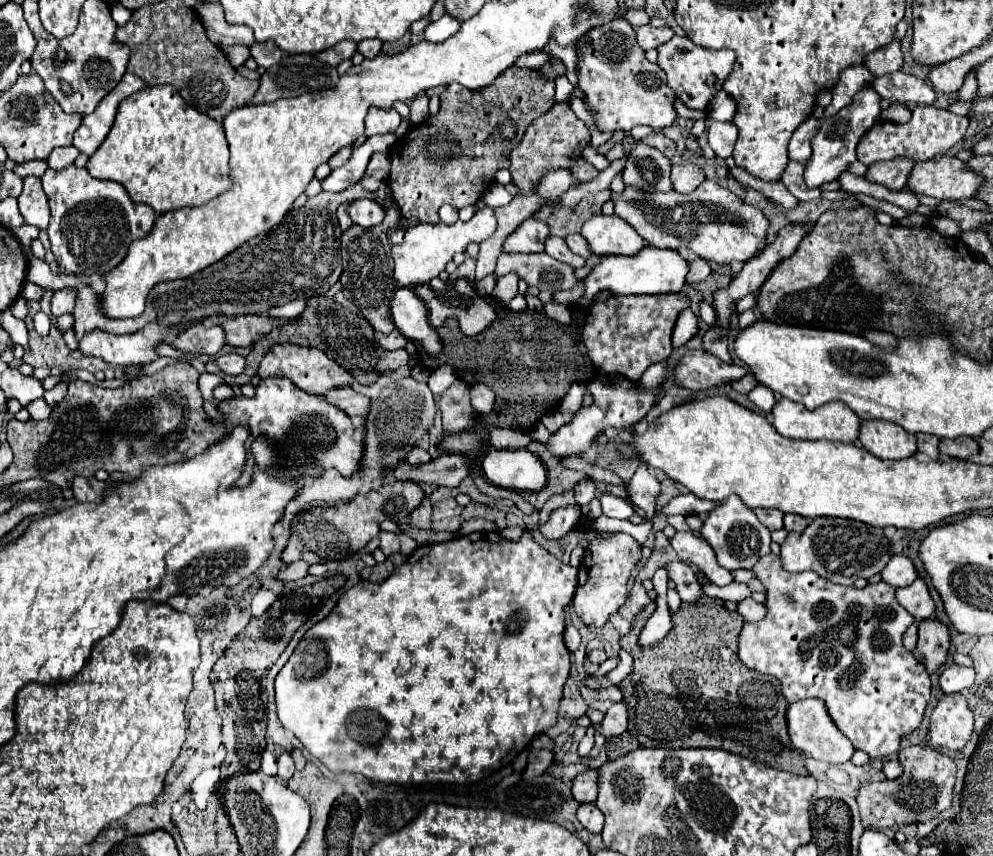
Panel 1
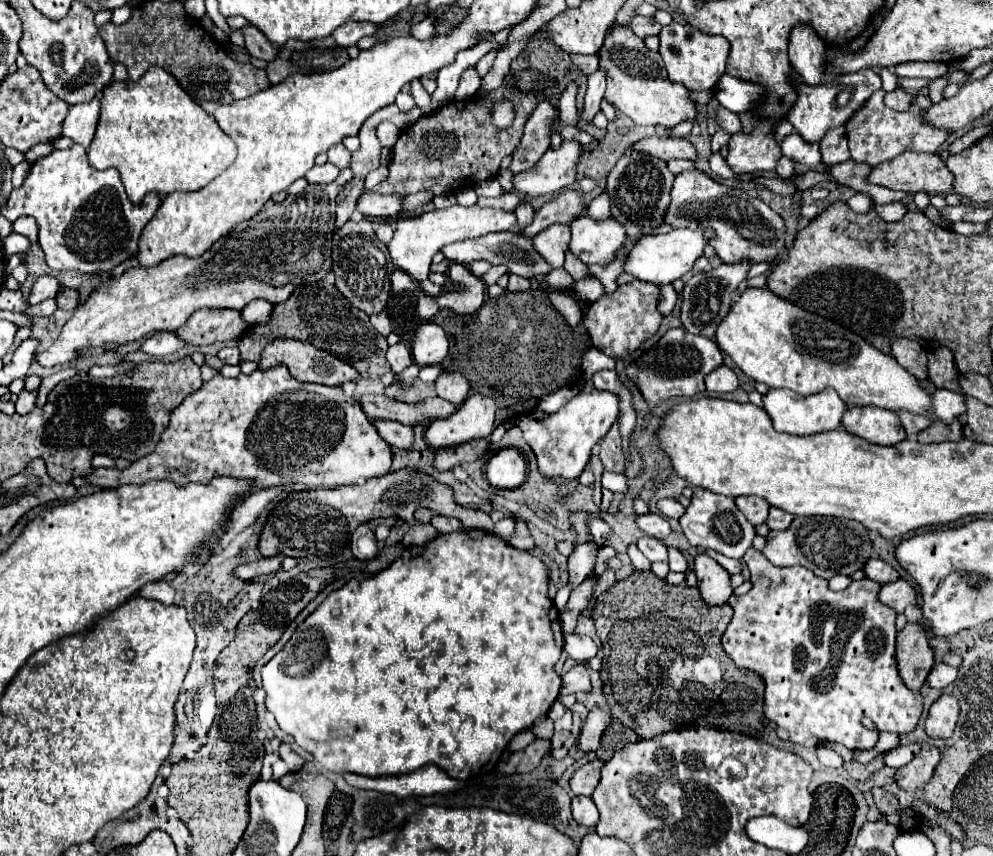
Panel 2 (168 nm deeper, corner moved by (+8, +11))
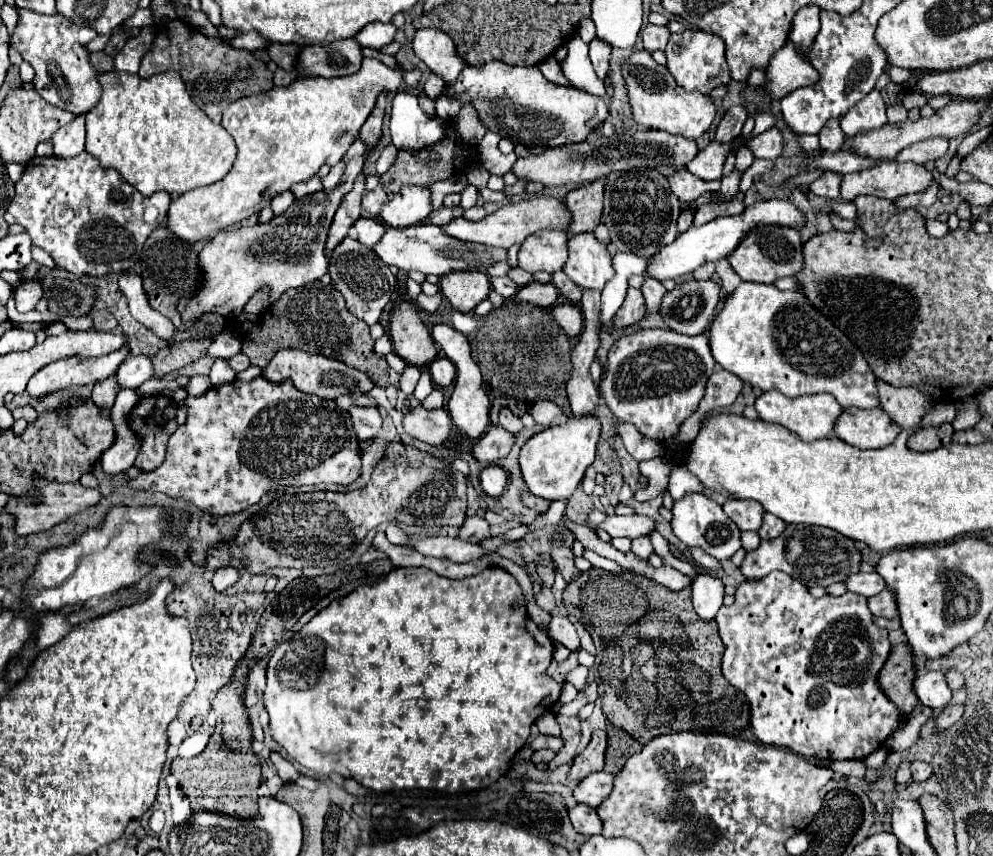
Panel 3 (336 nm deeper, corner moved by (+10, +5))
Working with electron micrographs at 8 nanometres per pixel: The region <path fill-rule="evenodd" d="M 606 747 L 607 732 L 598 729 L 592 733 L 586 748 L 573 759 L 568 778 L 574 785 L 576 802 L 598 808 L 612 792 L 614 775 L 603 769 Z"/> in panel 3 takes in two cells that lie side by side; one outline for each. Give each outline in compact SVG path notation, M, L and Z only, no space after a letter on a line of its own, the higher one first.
M601 729L594 731L586 748L573 759L568 776L570 784L577 784L586 776L603 769L606 747L607 732Z
M604 769L599 770L572 786L574 798L576 798L578 803L598 808L601 802L607 798L607 795L612 792L613 783L614 775L609 774Z

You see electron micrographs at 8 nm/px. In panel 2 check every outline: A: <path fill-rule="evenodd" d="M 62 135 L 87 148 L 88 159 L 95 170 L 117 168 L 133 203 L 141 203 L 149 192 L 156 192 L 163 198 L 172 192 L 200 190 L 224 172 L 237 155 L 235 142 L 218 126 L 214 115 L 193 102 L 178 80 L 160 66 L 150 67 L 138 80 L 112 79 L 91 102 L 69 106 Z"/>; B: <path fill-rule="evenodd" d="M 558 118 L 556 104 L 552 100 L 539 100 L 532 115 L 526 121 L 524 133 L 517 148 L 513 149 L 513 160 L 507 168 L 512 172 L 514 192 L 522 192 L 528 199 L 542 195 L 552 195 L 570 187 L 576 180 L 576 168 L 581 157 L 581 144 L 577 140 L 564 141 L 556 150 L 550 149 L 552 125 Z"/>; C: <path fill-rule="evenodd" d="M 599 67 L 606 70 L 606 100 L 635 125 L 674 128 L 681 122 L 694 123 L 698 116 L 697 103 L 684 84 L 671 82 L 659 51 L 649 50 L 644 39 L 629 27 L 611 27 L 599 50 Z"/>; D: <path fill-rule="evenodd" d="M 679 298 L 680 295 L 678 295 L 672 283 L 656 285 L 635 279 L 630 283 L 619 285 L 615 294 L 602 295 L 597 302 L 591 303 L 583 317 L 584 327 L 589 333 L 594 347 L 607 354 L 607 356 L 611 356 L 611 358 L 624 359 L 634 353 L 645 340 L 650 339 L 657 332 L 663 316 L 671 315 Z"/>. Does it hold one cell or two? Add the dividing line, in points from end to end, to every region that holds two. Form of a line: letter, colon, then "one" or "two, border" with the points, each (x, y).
A: two, border (100, 96), (99, 115), (88, 148)
B: two, border (549, 149), (531, 168), (514, 175)
C: one
D: two, border (659, 285), (656, 308), (663, 315)

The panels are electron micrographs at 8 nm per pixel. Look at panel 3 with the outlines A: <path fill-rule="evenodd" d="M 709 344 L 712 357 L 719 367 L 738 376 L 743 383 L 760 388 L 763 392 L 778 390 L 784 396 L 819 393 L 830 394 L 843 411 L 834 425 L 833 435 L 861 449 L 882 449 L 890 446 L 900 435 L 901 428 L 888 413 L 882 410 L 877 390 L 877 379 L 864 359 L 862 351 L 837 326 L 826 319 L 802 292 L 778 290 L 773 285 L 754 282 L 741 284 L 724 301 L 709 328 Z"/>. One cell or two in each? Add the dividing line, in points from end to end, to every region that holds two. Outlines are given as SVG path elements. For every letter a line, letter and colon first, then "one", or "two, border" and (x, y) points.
A: two, border (879, 406), (868, 408), (852, 406), (843, 409)

